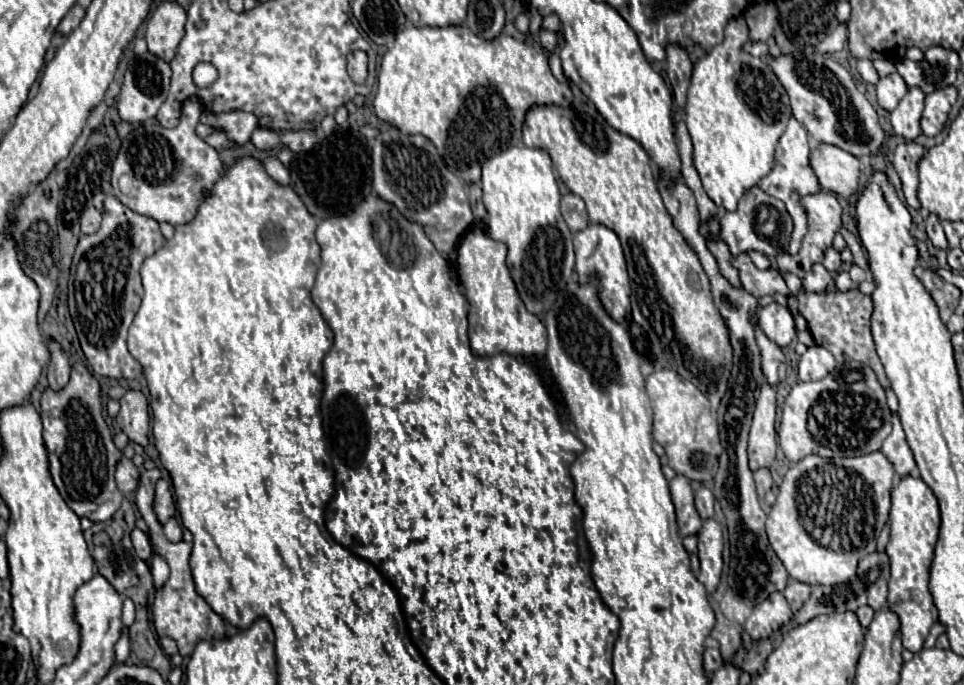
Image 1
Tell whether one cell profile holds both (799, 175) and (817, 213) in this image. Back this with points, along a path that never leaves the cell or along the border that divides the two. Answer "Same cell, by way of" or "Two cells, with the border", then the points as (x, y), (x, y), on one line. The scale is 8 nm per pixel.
Two cells, with the border (798, 253), (802, 240), (807, 234), (807, 212), (803, 209), (803, 205), (801, 205), (801, 199), (817, 194), (823, 189)

